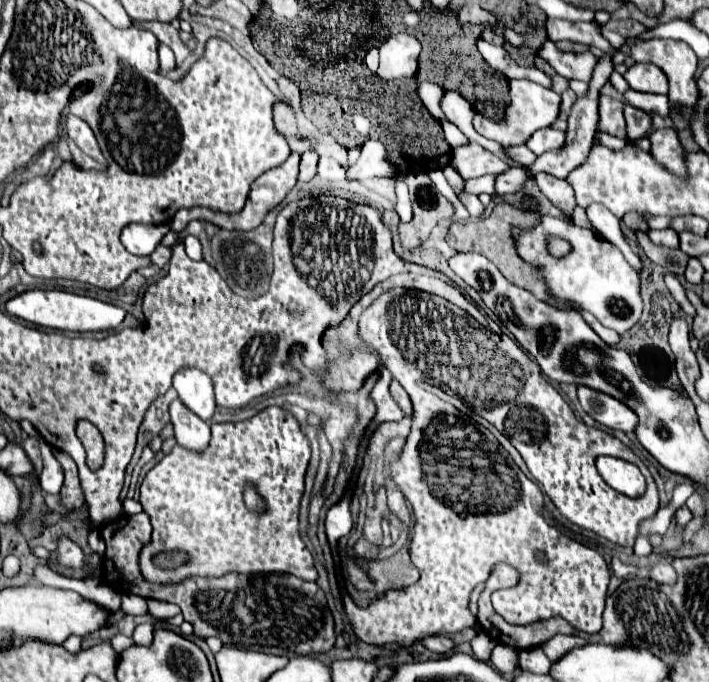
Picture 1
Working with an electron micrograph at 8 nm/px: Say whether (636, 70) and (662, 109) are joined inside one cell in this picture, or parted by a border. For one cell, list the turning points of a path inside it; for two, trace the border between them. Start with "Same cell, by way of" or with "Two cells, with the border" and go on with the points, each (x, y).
Two cells, with the border (630, 89), (636, 90), (637, 92), (668, 95)

